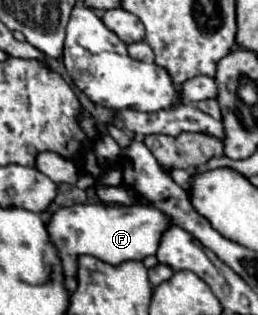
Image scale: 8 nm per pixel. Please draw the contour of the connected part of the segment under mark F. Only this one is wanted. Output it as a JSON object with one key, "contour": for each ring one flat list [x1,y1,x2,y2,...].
{"contour":[[71,205,61,207,53,213,51,221,47,223,47,233,51,243,55,245,63,275,65,275,65,289,75,289,75,275,77,275,77,255,93,255,109,265,121,265,125,261,141,261,147,255,157,253,157,243,161,239,161,231,171,223,167,215,157,211,153,205]]}

